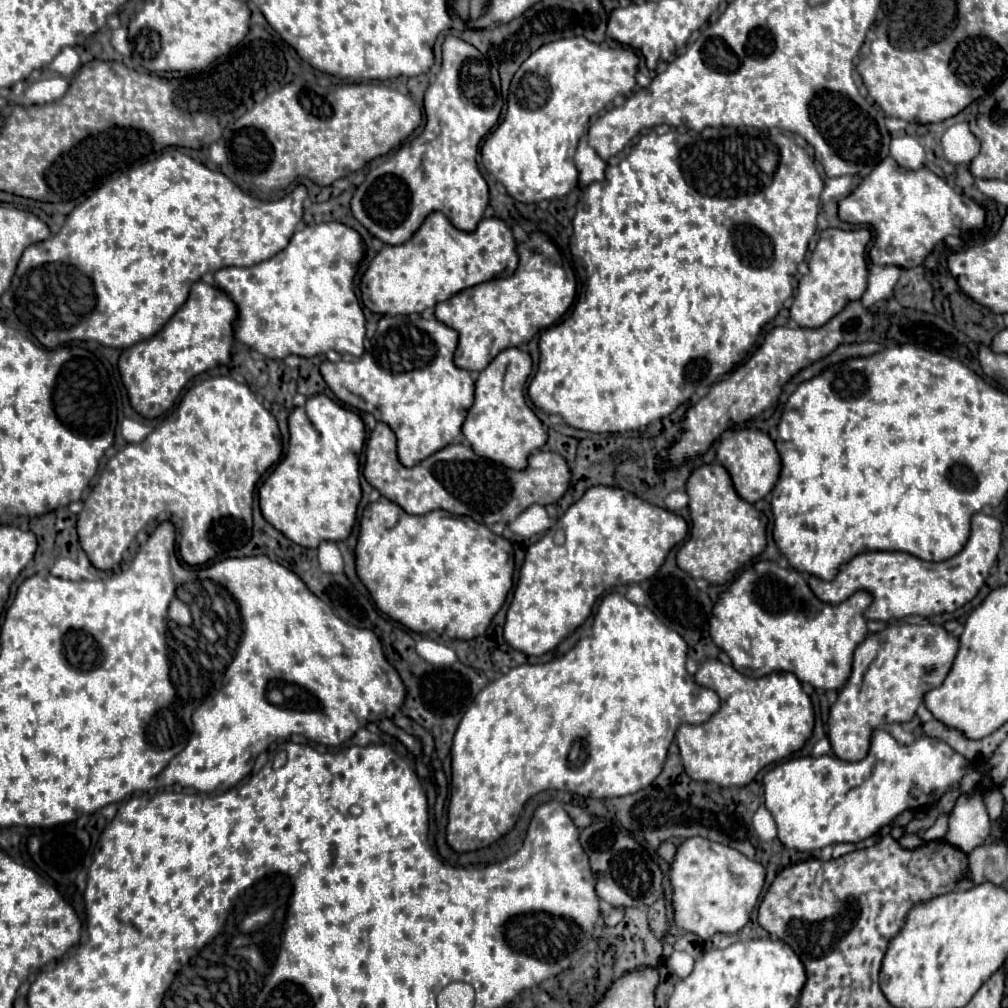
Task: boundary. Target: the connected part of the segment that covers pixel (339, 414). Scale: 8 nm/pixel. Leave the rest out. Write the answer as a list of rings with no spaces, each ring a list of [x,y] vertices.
[[[318,394],[292,410],[288,428],[288,452],[258,490],[262,516],[278,532],[304,548],[316,548],[324,540],[346,540],[356,522],[362,496],[358,456],[366,440],[366,430],[360,416]]]

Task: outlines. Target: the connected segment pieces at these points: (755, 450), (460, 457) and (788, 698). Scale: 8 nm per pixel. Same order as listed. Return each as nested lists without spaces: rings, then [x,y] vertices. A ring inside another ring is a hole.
[[[740,428],[740,430],[732,430],[730,436],[724,436],[718,450],[716,450],[716,458],[718,462],[728,470],[734,488],[738,492],[738,496],[750,504],[762,500],[776,484],[778,474],[780,474],[780,456],[776,452],[774,442],[770,440],[770,436],[762,430],[756,428]]]
[[[378,422],[378,426],[370,432],[370,440],[366,442],[364,478],[384,498],[398,504],[408,514],[446,510],[454,516],[472,516],[472,520],[480,524],[508,524],[532,504],[554,504],[570,484],[570,470],[560,454],[534,452],[530,454],[530,466],[514,472],[486,458],[480,458],[470,446],[464,444],[450,444],[424,462],[406,468],[398,462],[394,432],[384,422]],[[448,498],[450,504],[442,504],[442,500]]]
[[[720,660],[700,664],[694,680],[720,696],[720,710],[706,724],[682,724],[676,732],[682,764],[692,780],[746,786],[764,766],[798,752],[814,728],[812,702],[792,672],[750,678]]]

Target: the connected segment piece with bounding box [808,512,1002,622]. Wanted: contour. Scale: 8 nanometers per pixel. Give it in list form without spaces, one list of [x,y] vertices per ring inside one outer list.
[[[976,512],[972,516],[972,532],[960,554],[942,562],[926,562],[906,552],[866,552],[854,556],[850,562],[838,568],[834,580],[826,582],[816,576],[808,580],[812,592],[828,604],[840,604],[858,590],[872,596],[872,604],[866,610],[868,620],[890,620],[904,618],[910,614],[934,616],[944,612],[954,612],[954,608],[970,602],[994,566],[998,552],[1002,548],[1002,524],[994,516]]]

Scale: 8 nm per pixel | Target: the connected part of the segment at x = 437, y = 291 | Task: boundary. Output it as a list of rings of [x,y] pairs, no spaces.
[[[432,212],[418,228],[418,234],[414,234],[408,242],[398,246],[384,244],[380,248],[380,252],[372,258],[360,280],[360,298],[366,308],[378,314],[412,314],[412,312],[420,314],[424,308],[434,308],[438,302],[448,300],[450,296],[454,296],[464,288],[476,286],[496,276],[512,276],[512,272],[516,270],[514,246],[516,244],[512,232],[500,218],[484,218],[480,220],[474,232],[462,232],[454,228],[442,212]]]

